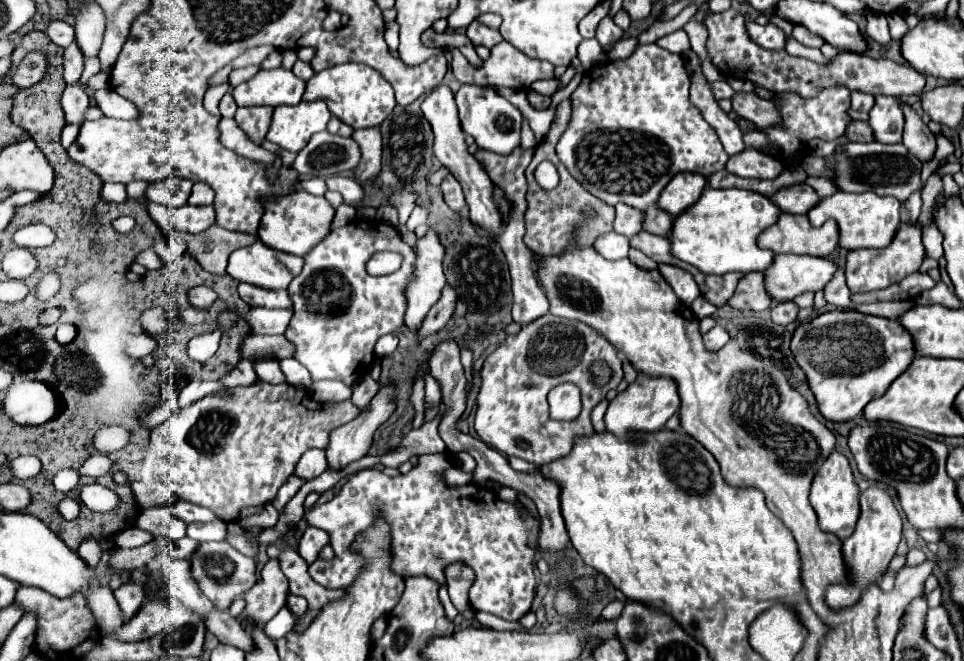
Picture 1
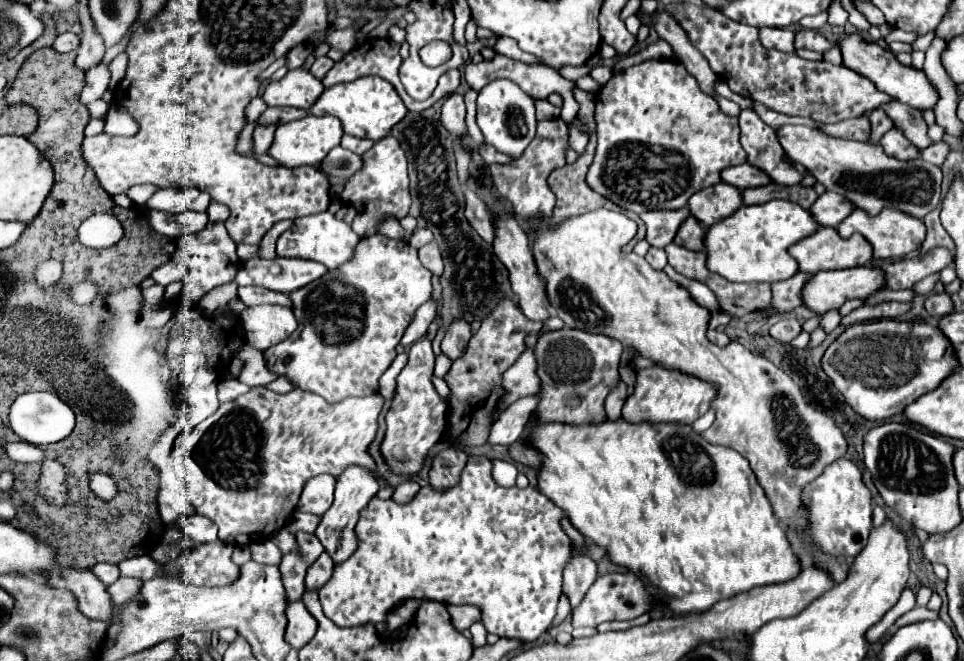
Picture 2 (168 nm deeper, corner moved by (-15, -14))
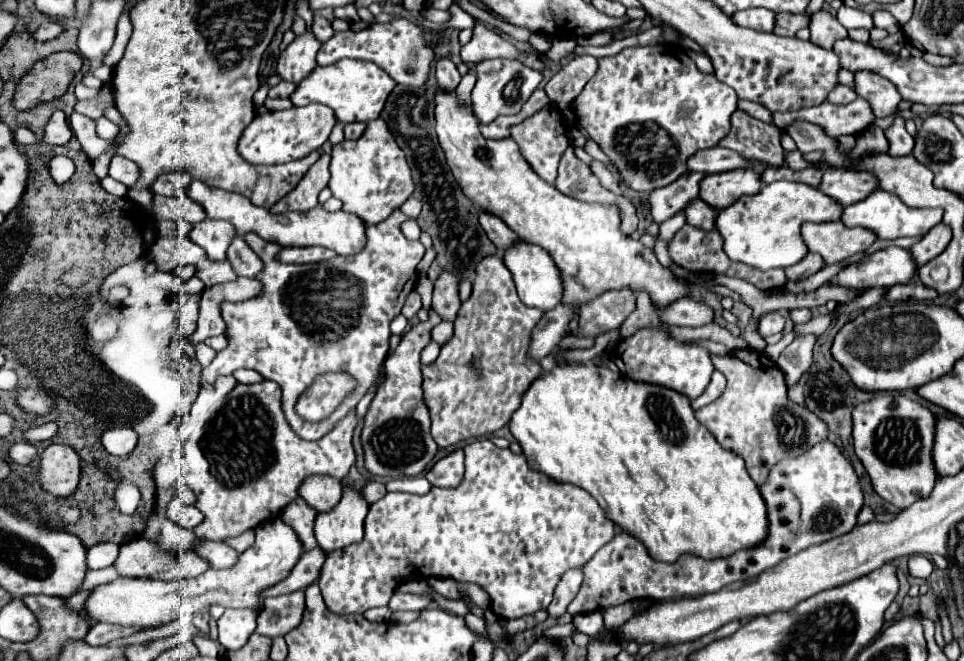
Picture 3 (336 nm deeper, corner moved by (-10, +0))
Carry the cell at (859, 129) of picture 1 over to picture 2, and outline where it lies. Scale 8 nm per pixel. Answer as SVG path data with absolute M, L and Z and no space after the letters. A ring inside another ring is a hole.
M867 116L843 120L839 124L819 124L817 128L829 136L839 136L839 138L857 140L857 142L869 142L869 136L871 136L871 124Z

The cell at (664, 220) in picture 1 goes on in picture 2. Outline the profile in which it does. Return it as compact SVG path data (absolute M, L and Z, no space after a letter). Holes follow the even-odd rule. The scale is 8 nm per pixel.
M689 216L679 226L679 232L675 234L673 242L687 248L687 250L699 252L699 250L703 250L703 236L705 236L705 228L693 216Z

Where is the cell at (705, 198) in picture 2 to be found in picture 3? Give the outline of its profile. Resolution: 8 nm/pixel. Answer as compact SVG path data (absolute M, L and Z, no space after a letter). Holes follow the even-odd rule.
M730 170L720 174L706 174L700 184L700 198L716 210L728 208L742 196L758 194L762 190L760 172L746 170Z

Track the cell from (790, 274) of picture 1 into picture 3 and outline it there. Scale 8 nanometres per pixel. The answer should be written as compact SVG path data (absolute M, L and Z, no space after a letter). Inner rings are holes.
M890 246L844 268L840 274L832 278L832 282L850 288L894 286L908 284L914 278L916 270L918 266L914 264L910 250Z

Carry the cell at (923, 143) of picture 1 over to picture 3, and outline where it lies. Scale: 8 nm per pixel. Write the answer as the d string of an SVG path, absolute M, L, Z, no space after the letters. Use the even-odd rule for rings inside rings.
M854 72L854 92L870 102L874 116L888 116L896 112L898 102L902 100L898 90L882 76L872 72Z

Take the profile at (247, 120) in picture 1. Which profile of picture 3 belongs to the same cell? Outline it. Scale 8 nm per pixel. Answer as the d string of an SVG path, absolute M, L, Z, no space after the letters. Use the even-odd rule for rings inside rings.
M282 80L280 84L276 84L276 86L270 88L268 96L270 96L270 98L290 98L290 94L292 94L294 90L296 90L296 84L294 84L294 82Z

